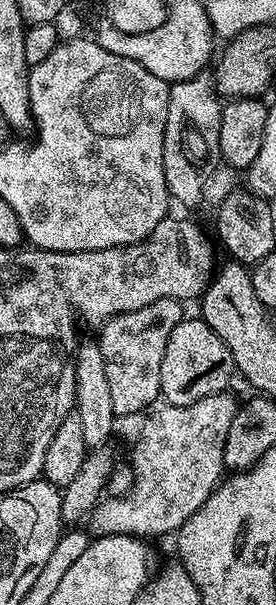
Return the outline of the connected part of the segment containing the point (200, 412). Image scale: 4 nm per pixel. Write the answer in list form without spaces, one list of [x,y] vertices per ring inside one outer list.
[[[215,392],[190,406],[169,404],[151,413],[132,448],[132,488],[125,496],[101,499],[92,509],[86,524],[93,537],[149,538],[179,532],[186,518],[210,498],[225,475],[226,440],[238,409],[238,401],[230,393]]]

